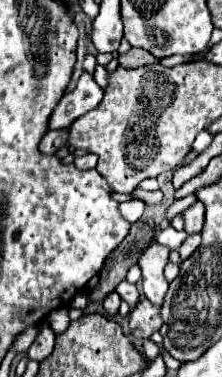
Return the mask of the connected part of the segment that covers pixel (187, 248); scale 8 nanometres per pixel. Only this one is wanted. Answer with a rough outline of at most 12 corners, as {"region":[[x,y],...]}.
{"region":[[192,234],[180,246],[182,258],[188,258],[200,246],[200,234]]}

